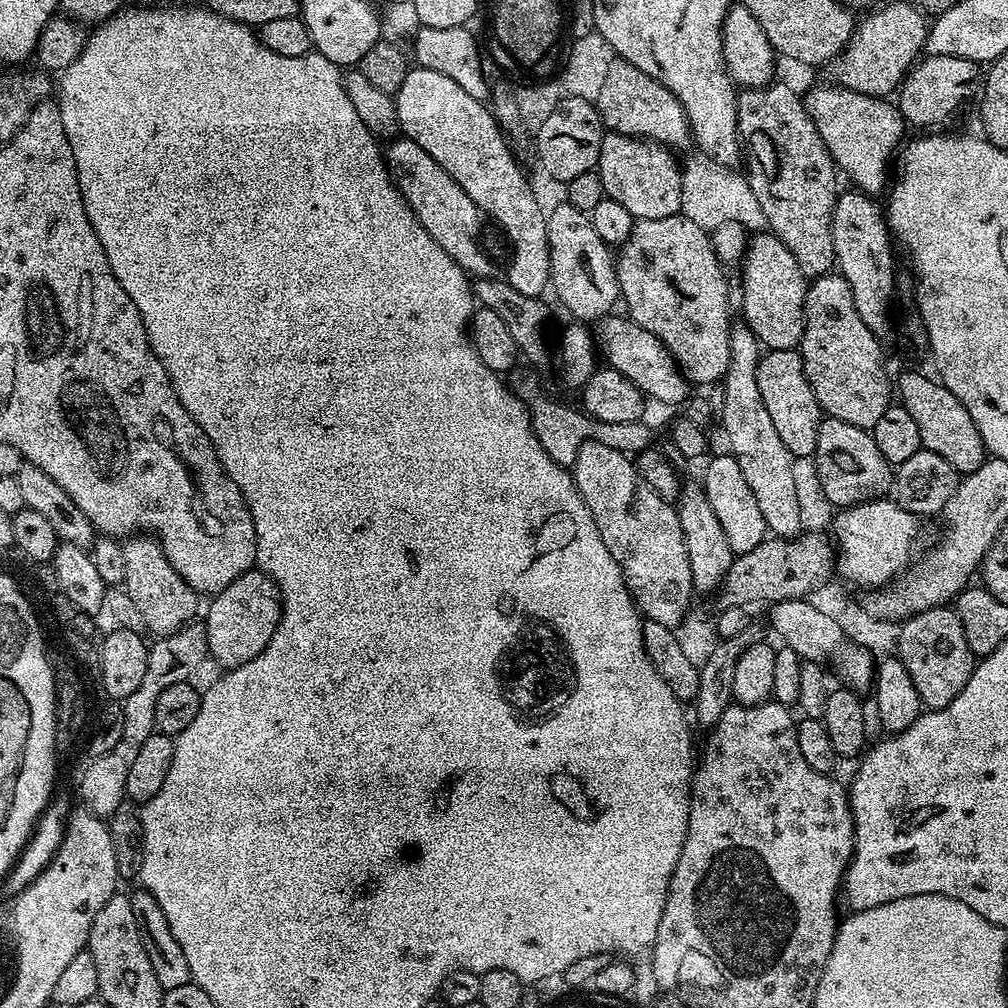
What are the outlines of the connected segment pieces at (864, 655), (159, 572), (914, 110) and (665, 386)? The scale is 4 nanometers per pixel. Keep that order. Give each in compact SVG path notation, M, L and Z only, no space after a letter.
M789 598L771 605L772 628L781 636L783 647L794 650L800 655L801 661L815 660L827 662L841 676L843 683L857 694L873 687L876 678L877 661L873 653L848 639L841 626L829 615L822 614L810 606L807 598Z
M137 534L123 541L126 554L126 578L123 587L130 594L138 614L142 614L142 622L145 629L153 637L169 636L178 630L182 630L187 624L193 623L196 616L196 600L198 594L170 566L170 562L164 557L164 551L160 541L148 534Z
M925 55L908 69L904 80L898 89L898 107L901 116L916 130L932 130L935 124L948 120L960 107L964 100L972 96L972 91L977 91L982 80L981 65L975 60L954 58L953 56Z
M609 314L599 321L594 336L598 341L598 352L606 359L607 367L618 370L638 390L643 392L649 401L657 400L660 404L683 405L690 395L690 381L680 370L675 358L662 341L654 338L650 330L635 324L627 315Z

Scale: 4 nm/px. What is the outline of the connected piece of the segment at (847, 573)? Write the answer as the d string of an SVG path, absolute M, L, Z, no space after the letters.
M892 498L871 500L865 504L855 504L853 508L839 509L830 525L831 531L836 531L836 572L863 590L875 590L891 584L913 559L912 547L916 544L920 524L921 521L914 514L907 512Z

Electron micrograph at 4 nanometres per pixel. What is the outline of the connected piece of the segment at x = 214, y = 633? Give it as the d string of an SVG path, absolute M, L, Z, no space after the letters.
M253 570L234 578L226 590L211 597L208 617L202 620L208 639L208 656L221 664L221 669L237 668L250 658L258 658L262 650L274 638L274 630L280 621L280 592L276 583L259 570Z

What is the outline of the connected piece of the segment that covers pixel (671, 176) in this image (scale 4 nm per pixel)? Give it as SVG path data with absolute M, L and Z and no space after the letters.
M609 131L600 143L598 165L605 197L618 202L625 210L630 210L636 220L681 215L683 171L676 156L675 151L655 140Z

